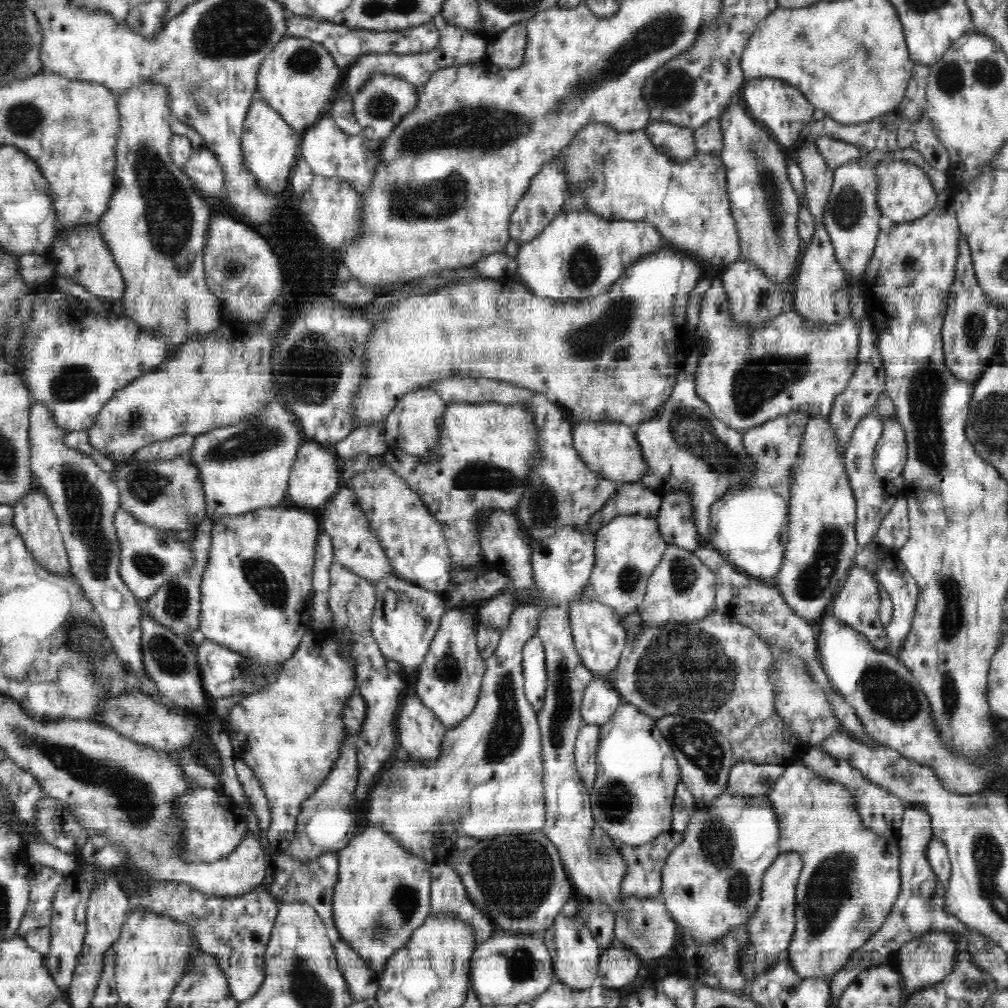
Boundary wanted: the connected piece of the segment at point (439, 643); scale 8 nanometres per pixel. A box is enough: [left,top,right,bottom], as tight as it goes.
[417,608,486,729]

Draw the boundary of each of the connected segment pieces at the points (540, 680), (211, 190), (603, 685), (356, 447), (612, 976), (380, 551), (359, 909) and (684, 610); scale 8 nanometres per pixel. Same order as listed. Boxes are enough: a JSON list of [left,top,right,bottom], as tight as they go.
[[522,634,546,712],[183,147,224,196],[581,678,621,724],[334,423,388,464],[598,942,640,988],[320,488,394,585],[334,824,431,974],[637,545,717,627]]

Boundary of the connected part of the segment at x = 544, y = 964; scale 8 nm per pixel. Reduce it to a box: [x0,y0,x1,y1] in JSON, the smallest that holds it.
[469,932,555,1006]

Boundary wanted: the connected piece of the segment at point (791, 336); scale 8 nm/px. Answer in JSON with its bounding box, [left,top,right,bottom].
[695,280,859,434]

